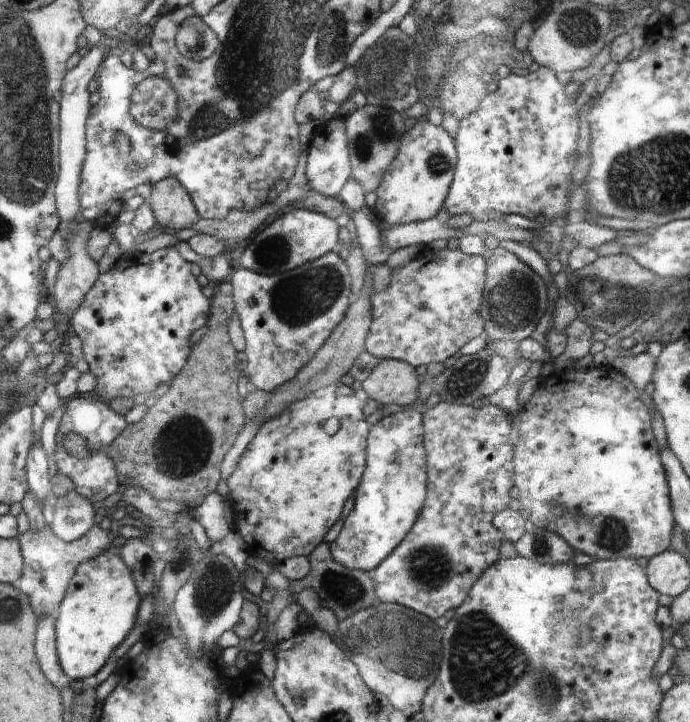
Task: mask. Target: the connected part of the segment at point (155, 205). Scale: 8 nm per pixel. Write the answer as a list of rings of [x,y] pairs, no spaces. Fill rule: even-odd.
[[[166,177],[153,184],[150,202],[157,226],[184,230],[199,220],[198,208],[183,183],[174,177]]]

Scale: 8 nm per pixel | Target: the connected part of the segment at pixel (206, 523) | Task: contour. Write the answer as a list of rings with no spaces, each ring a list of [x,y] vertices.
[[[210,494],[210,498],[208,498],[208,500],[204,500],[204,506],[200,506],[200,508],[198,508],[198,514],[192,514],[194,515],[193,518],[198,516],[200,524],[202,524],[208,538],[210,538],[213,543],[222,542],[222,538],[226,538],[226,534],[228,534],[228,526],[226,526],[226,520],[224,520],[222,500],[224,500],[224,498],[218,496],[218,494]]]

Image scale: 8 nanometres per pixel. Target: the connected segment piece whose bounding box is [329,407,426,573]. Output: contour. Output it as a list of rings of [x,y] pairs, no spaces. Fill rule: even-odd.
[[[405,407],[402,411],[383,417],[372,425],[372,438],[368,438],[368,478],[364,486],[356,489],[352,512],[339,525],[329,542],[333,559],[350,569],[372,572],[404,540],[421,513],[426,496],[426,451],[422,446],[422,414]]]

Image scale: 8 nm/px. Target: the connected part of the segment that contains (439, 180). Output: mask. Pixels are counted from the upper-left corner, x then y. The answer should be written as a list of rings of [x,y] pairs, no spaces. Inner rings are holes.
[[[427,118],[410,123],[408,130],[402,133],[394,160],[384,171],[381,183],[377,186],[377,200],[371,209],[373,217],[388,225],[434,218],[452,184],[456,161],[454,140],[442,125],[433,125]]]

